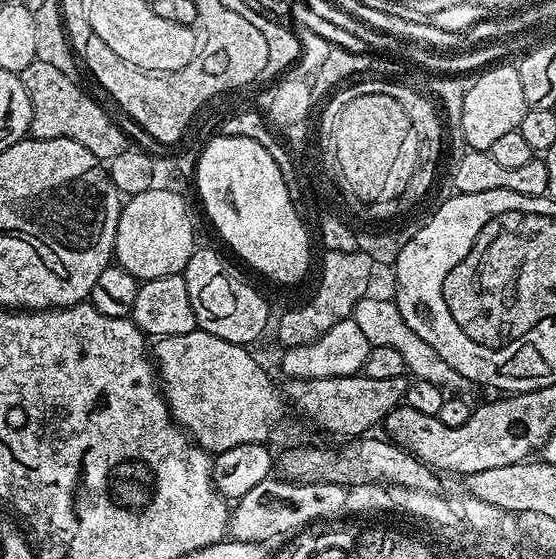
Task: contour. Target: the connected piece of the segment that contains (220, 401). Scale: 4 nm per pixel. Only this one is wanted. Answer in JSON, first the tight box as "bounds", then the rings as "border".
{"bounds":[152,328,293,455],"border":[[[199,328],[184,335],[163,337],[155,345],[158,346],[155,349],[153,346],[152,357],[160,374],[160,384],[170,413],[190,434],[194,444],[207,453],[217,455],[232,447],[240,447],[240,443],[270,443],[273,437],[293,435],[293,427],[286,422],[287,406],[283,394],[274,386],[273,379],[262,370],[261,363],[250,354],[247,346],[228,343]]]}

